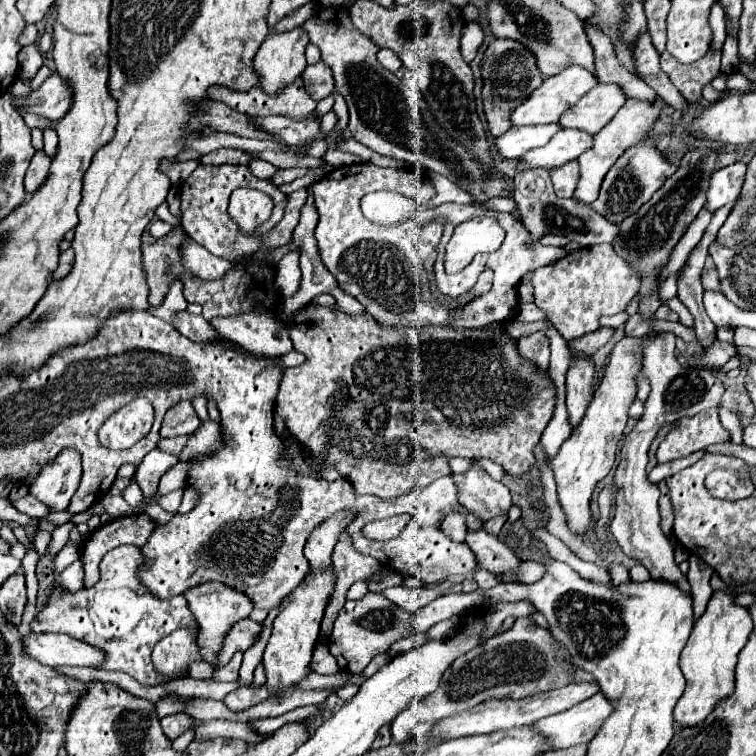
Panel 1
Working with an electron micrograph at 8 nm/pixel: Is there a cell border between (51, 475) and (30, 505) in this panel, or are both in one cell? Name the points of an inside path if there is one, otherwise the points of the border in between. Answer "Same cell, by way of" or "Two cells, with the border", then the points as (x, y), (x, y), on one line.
Two cells, with the border (30, 494), (33, 495), (33, 497), (36, 497), (39, 501), (41, 501), (41, 503), (44, 503), (49, 508), (50, 512)

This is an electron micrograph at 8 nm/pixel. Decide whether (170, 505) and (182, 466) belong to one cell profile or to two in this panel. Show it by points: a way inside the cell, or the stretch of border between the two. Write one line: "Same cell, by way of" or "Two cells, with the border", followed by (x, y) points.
Two cells, with the border (158, 503), (158, 501), (163, 497), (163, 495), (167, 495), (167, 493), (172, 493), (173, 491), (177, 490), (184, 490)

